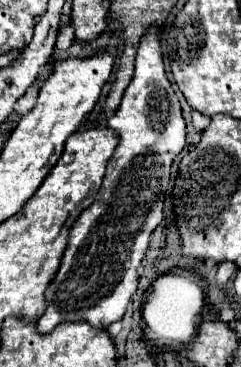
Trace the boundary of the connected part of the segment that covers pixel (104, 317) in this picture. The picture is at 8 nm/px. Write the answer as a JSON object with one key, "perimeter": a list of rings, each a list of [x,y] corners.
{"perimeter":[[[150,26],[140,38],[132,82],[124,90],[124,98],[118,110],[112,118],[108,118],[108,128],[116,132],[118,146],[108,162],[104,182],[96,194],[96,200],[86,210],[82,210],[76,222],[70,226],[70,238],[62,254],[60,268],[44,292],[46,312],[36,322],[36,330],[40,334],[52,332],[66,318],[70,322],[88,320],[90,326],[106,330],[110,324],[122,320],[130,296],[138,288],[138,264],[144,258],[144,250],[148,246],[152,230],[162,222],[162,208],[170,182],[170,166],[186,144],[186,124],[182,118],[182,108],[164,72],[160,32],[156,26]]]}

